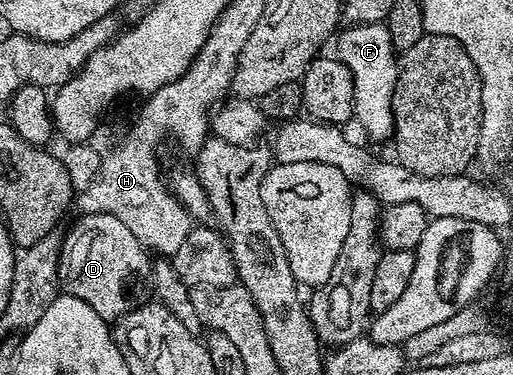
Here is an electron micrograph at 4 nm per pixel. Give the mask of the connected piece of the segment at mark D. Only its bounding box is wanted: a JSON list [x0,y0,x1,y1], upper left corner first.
[58,214,151,320]

